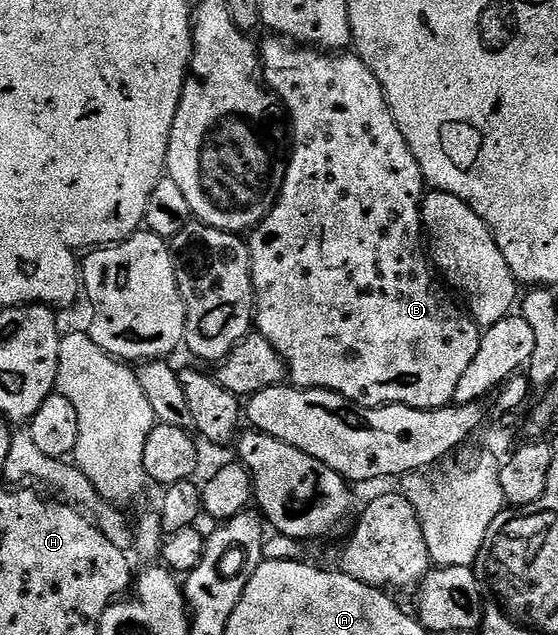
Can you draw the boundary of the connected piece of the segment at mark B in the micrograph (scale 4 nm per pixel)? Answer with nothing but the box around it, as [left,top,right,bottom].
[248,35,482,409]

